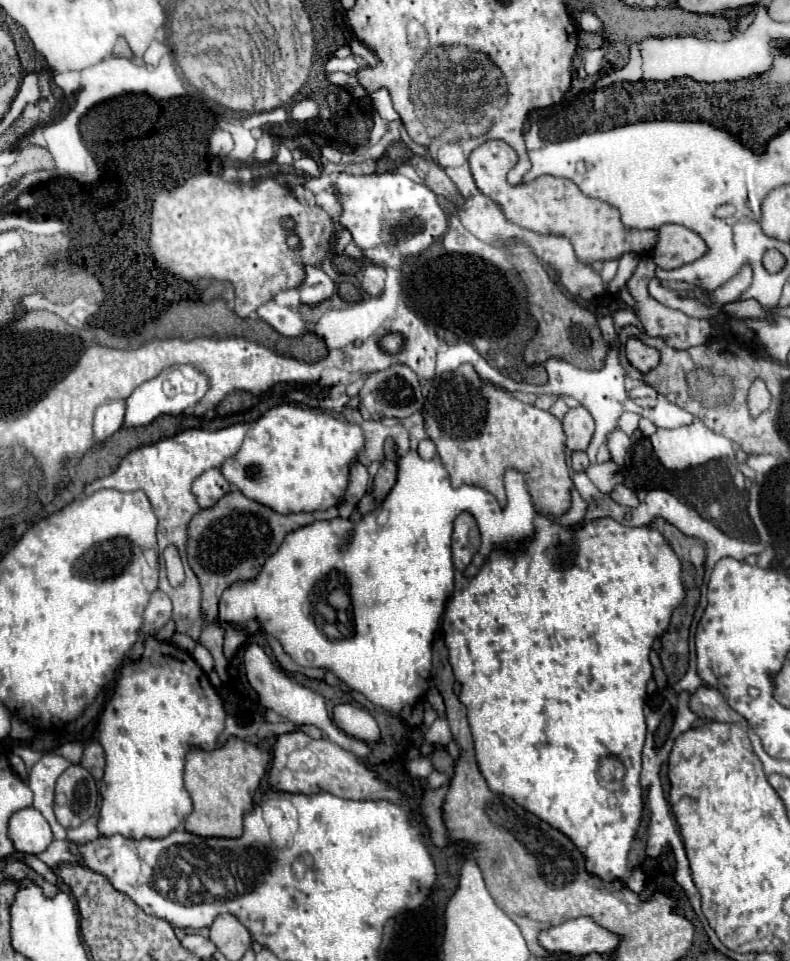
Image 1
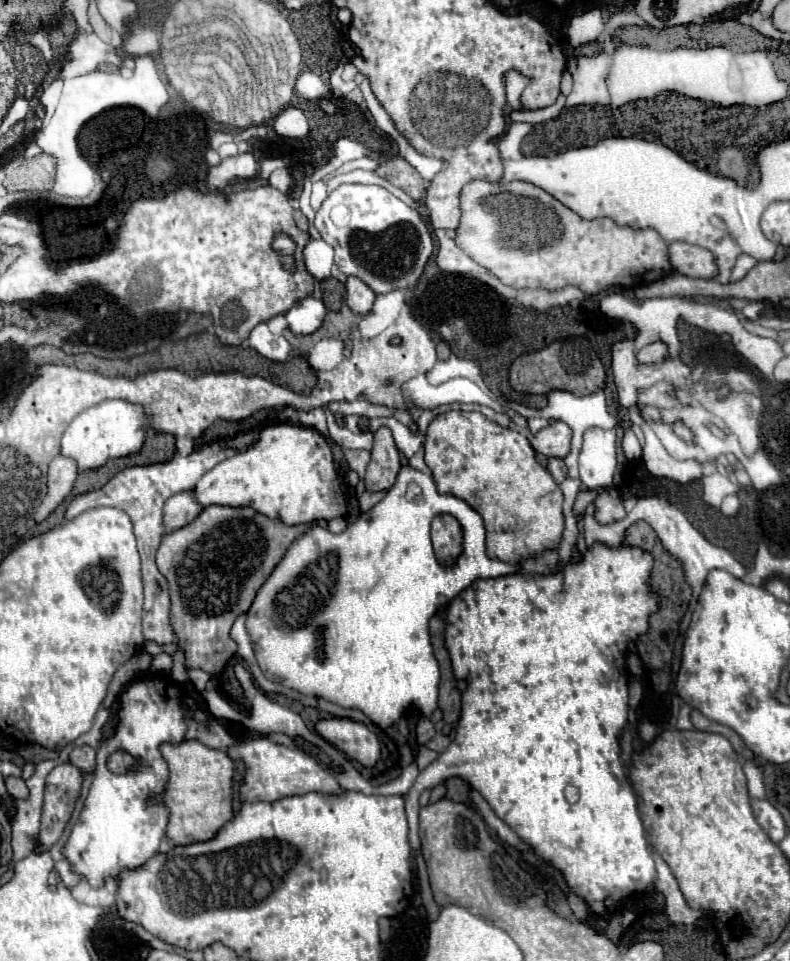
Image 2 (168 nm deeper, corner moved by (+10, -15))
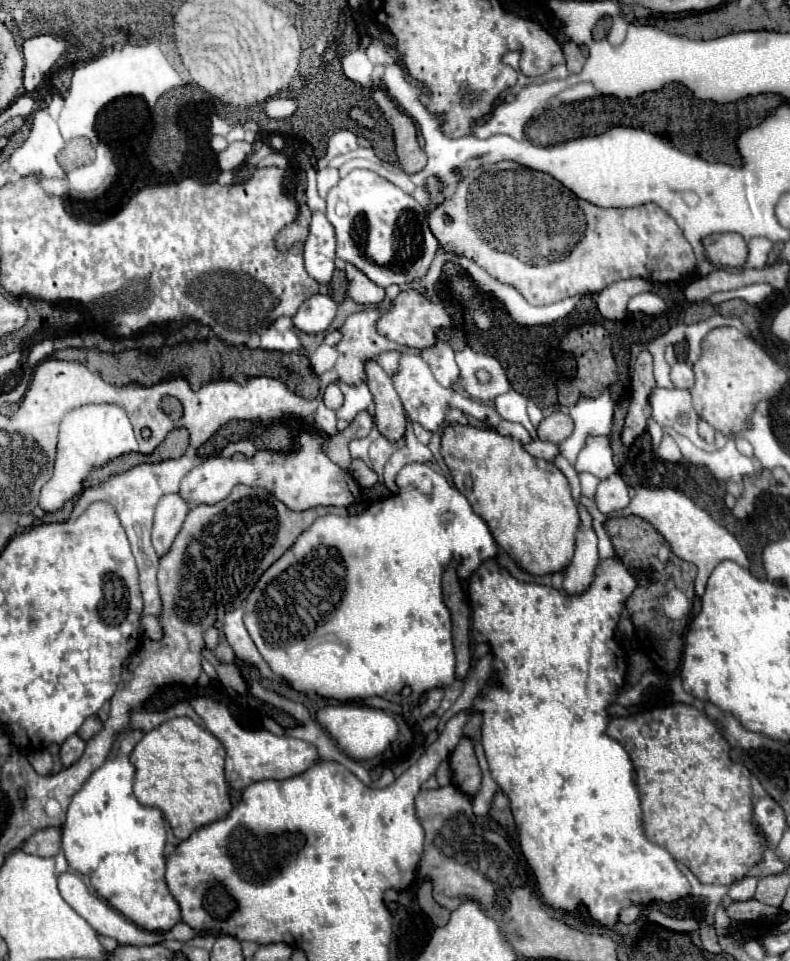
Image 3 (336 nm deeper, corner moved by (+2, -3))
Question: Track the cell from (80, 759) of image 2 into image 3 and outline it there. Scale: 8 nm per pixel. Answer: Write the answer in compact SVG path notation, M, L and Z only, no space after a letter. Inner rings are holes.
M90 716L84 724L82 724L82 728L78 730L78 736L84 740L84 742L88 742L94 734L98 734L102 730L102 722L98 720L98 716Z

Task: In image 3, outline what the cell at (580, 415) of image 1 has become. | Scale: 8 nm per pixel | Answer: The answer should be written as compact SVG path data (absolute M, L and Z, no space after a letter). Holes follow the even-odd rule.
M554 410L548 418L544 418L538 426L538 438L544 440L544 442L554 442L554 444L560 444L562 440L566 440L574 430L574 420L560 412L560 410Z

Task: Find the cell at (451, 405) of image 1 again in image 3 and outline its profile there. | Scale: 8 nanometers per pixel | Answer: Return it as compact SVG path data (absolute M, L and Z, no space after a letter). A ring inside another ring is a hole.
M450 424L444 428L440 454L450 468L452 480L466 494L474 512L482 516L500 546L530 574L550 574L564 570L574 554L574 536L578 530L578 508L570 496L570 484L562 470L548 460L534 458L514 436L502 436L494 428L478 428L472 424Z

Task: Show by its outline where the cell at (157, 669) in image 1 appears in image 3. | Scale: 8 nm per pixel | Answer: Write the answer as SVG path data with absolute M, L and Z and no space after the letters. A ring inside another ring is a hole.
M130 730L120 738L114 760L90 776L68 806L62 826L62 850L68 864L90 876L98 896L128 920L148 932L164 932L180 922L178 902L170 896L164 882L164 846L166 826L164 814L158 808L142 806L132 794L136 768L130 762L130 752L144 736L142 730Z

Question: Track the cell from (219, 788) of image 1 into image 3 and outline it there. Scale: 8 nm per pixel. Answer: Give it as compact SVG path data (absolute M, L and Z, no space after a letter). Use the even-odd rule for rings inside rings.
M172 718L146 732L134 746L130 762L136 766L134 794L140 804L160 808L178 840L220 820L230 812L230 794L224 778L226 750L222 742L190 718Z

